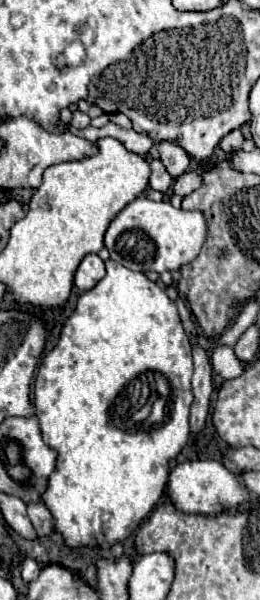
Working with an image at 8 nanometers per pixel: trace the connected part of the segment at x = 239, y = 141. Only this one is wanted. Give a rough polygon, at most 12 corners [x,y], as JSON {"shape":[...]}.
{"shape":[[240,128],[222,138],[220,148],[226,154],[240,150],[244,134]]}

